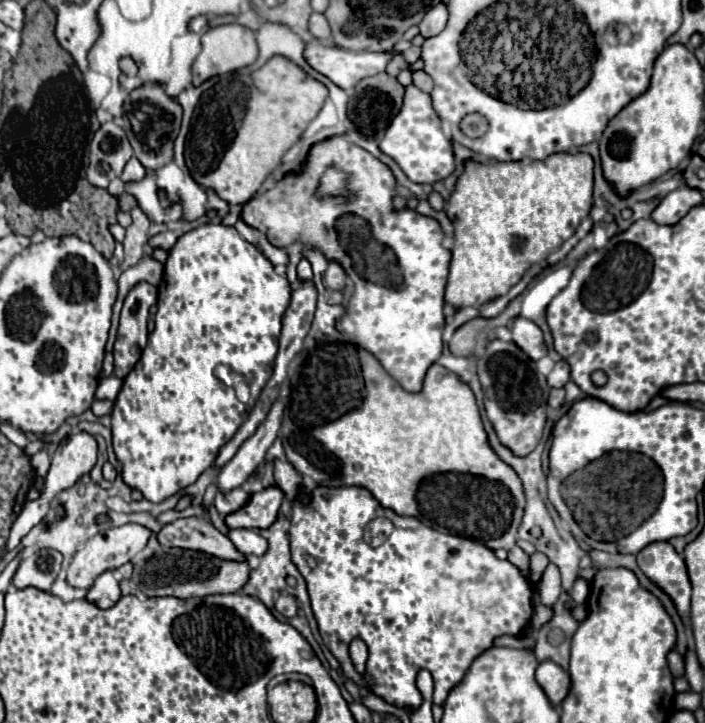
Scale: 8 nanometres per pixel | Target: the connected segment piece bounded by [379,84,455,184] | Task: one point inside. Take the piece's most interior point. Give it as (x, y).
(415, 141)

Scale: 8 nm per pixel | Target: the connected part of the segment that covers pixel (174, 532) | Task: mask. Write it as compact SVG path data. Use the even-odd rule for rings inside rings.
M181 518L167 524L159 534L157 540L165 546L177 546L187 550L201 550L205 554L217 556L221 560L235 560L245 562L247 556L241 554L235 544L223 536L211 522L205 518Z

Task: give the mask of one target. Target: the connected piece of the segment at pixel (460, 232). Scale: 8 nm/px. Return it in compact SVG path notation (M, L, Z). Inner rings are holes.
M585 152L553 154L545 160L517 162L475 162L467 160L455 190L447 202L447 216L455 228L455 246L449 268L445 302L455 308L481 306L499 294L507 294L525 270L557 250L589 214L593 204L593 158Z

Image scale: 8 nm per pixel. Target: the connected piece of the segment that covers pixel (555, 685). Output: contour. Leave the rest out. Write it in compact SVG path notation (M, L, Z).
M549 660L539 664L539 668L535 672L535 678L537 678L539 686L545 690L547 698L551 700L553 706L559 706L571 690L569 674L561 666L557 666L555 662L549 662Z

